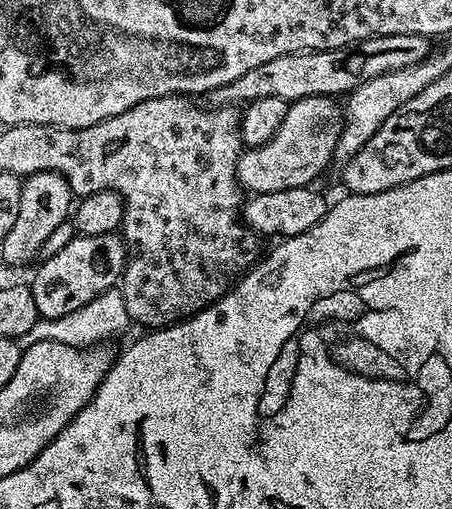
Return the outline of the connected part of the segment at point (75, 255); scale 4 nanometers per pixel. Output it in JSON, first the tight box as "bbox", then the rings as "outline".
{"bbox":[29,232,127,320],"outline":[[[114,232],[100,236],[76,234],[69,246],[57,250],[57,254],[46,257],[42,263],[35,277],[29,280],[29,287],[40,317],[52,320],[73,314],[73,310],[85,306],[85,302],[93,302],[93,298],[118,285],[123,278],[123,268],[127,265],[127,246],[122,235]]]}

